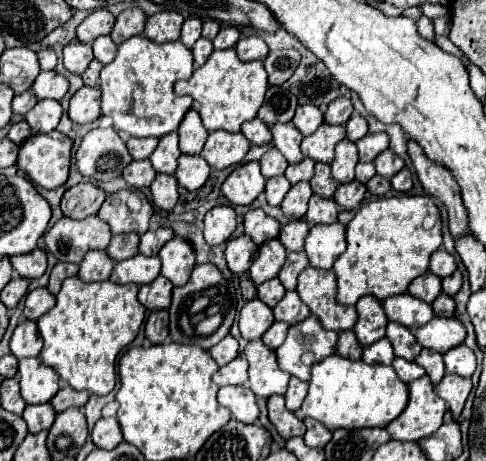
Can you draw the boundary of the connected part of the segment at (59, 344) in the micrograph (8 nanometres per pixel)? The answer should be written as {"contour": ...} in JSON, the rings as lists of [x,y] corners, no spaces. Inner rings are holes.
{"contour":[[[77,276],[65,280],[57,294],[57,304],[37,320],[45,342],[39,358],[49,364],[63,382],[89,394],[109,394],[115,388],[117,354],[135,340],[143,320],[145,306],[137,300],[139,286],[105,282],[83,282]]]}

